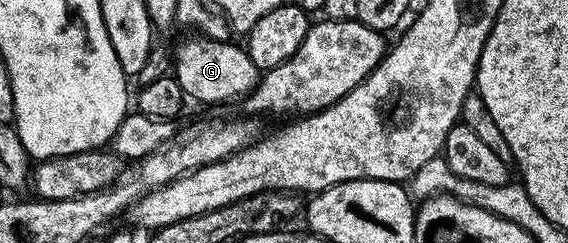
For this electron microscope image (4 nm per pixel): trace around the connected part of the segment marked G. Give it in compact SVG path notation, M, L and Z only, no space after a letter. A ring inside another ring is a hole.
M195 37L174 50L174 76L185 95L196 102L232 102L251 94L260 81L261 71L250 60L247 49L239 50L232 40Z

